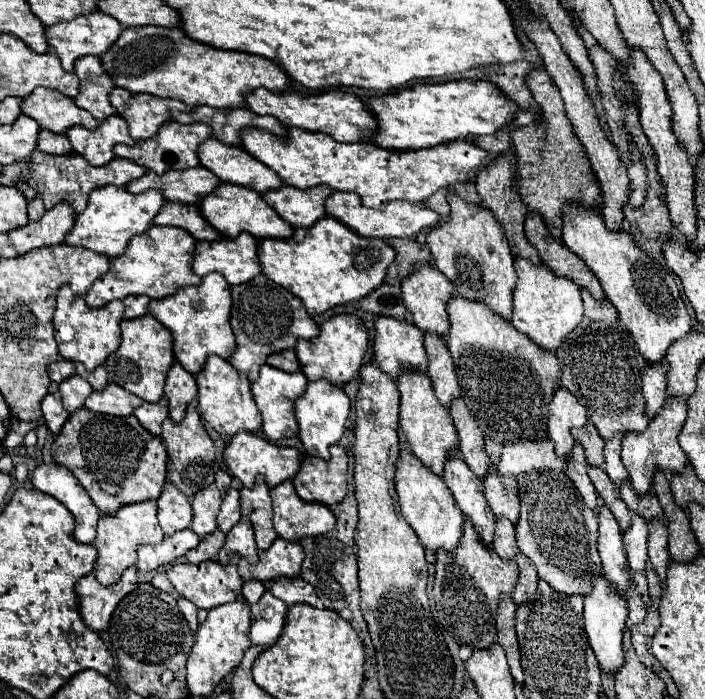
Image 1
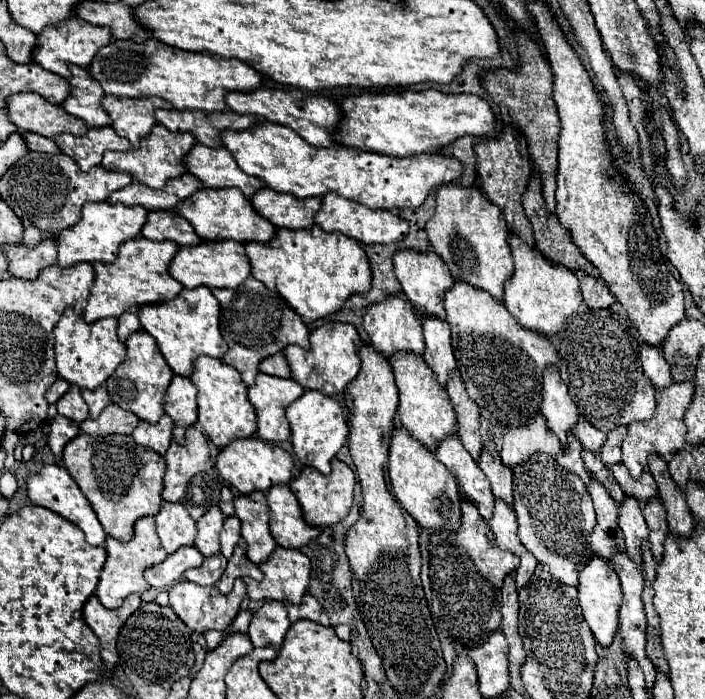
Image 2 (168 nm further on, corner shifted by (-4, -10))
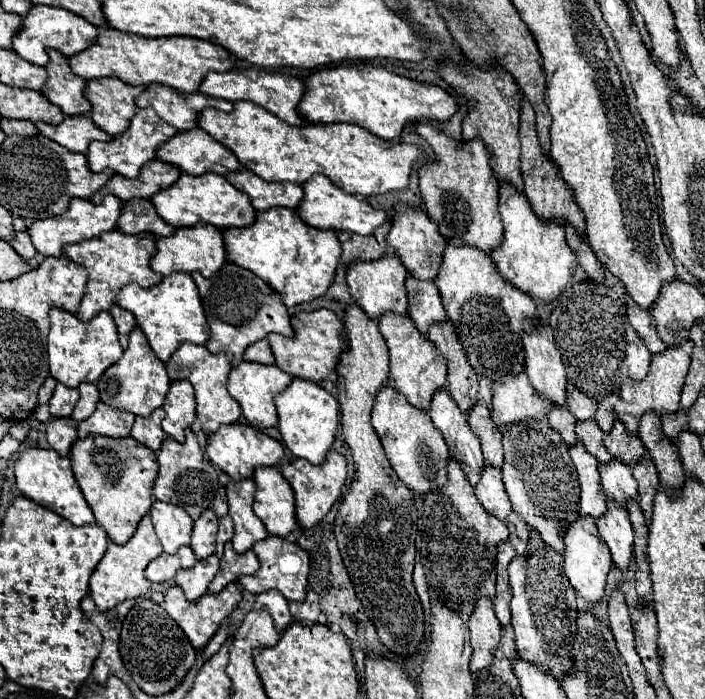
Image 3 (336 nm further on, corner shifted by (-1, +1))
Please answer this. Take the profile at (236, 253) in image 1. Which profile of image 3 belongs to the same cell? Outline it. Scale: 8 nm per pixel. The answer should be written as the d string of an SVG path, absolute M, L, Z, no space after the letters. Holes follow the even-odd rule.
M197 224L191 228L179 228L173 236L157 240L157 254L151 260L151 268L163 276L173 272L201 272L203 276L213 276L227 260L223 232L211 224Z

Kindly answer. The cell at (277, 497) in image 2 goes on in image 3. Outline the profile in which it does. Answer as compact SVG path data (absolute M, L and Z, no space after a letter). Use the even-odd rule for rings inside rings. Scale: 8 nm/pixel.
M257 468L253 478L257 484L253 510L263 520L267 532L287 536L293 530L299 530L299 524L295 524L295 498L279 468Z

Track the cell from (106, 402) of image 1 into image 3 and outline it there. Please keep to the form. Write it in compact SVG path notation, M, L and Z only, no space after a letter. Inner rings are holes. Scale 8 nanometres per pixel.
M99 402L93 416L79 422L77 430L79 430L81 438L85 438L89 434L103 434L103 436L121 438L121 436L129 436L131 428L133 428L133 420L135 420L135 414L123 412L123 410L111 408L105 402Z

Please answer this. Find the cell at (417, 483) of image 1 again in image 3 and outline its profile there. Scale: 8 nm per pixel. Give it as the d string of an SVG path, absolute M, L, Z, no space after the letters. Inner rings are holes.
M383 388L375 398L375 406L371 412L371 422L375 432L381 438L385 454L391 462L391 468L399 476L399 480L413 490L415 494L429 494L435 488L443 488L447 484L447 462L449 452L441 432L433 426L427 412L413 408L397 390Z

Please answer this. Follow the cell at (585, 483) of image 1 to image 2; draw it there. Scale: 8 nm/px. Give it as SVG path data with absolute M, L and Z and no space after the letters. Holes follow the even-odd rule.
M568 433L568 445L562 447L562 451L558 453L556 461L558 461L562 467L566 467L568 471L578 473L578 477L580 477L584 483L588 483L588 481L590 481L590 475L588 475L588 471L586 471L586 467L584 467L584 463L582 463L580 451L582 451L582 445L578 443L578 439L576 439L572 433Z

